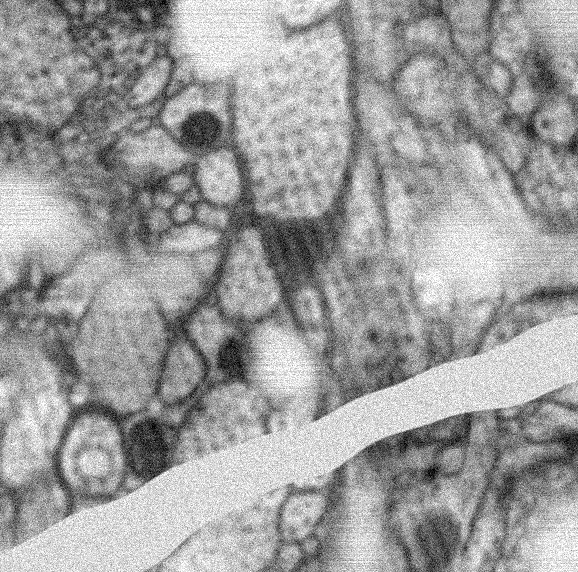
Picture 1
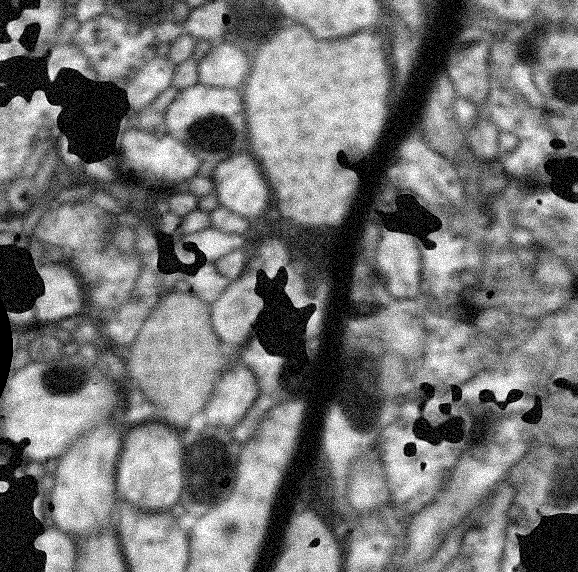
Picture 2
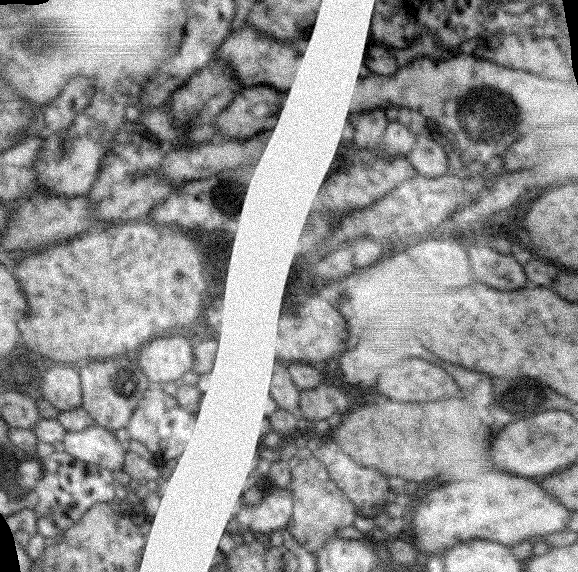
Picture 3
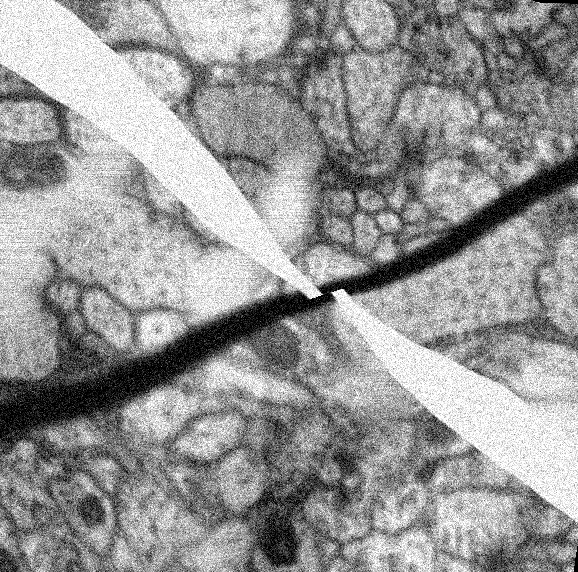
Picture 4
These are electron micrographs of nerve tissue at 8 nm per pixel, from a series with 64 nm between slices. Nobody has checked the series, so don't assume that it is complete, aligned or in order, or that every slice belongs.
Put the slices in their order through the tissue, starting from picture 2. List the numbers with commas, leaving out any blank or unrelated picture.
2, 1, 3, 4

